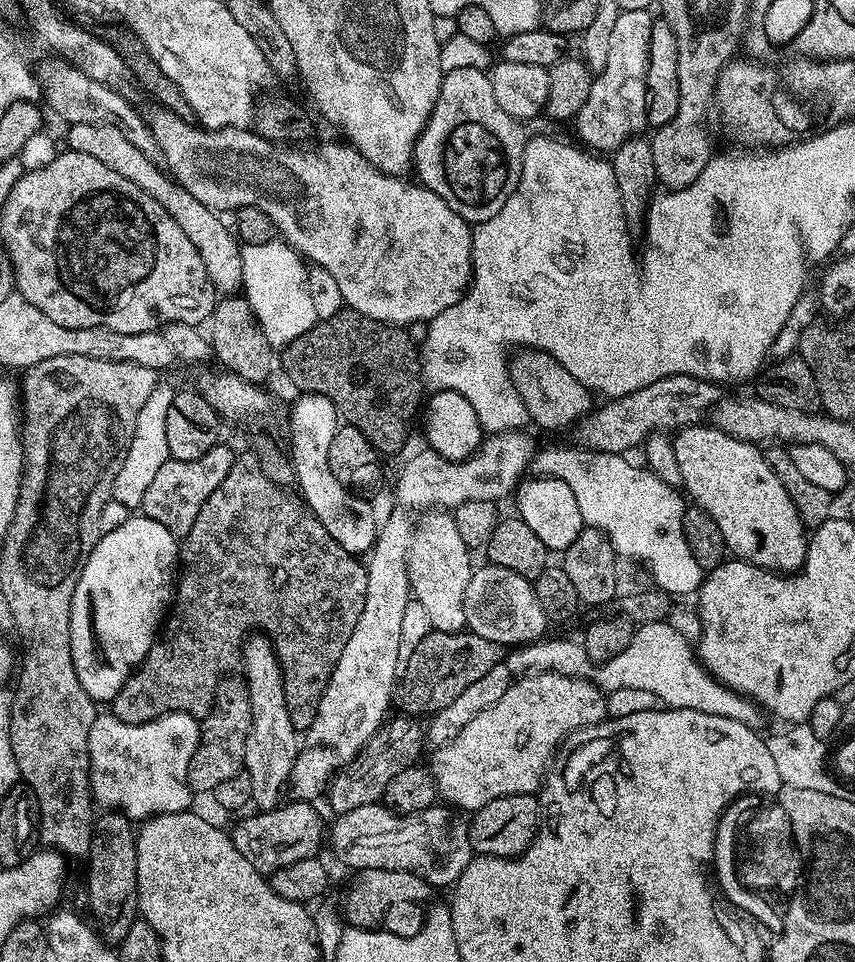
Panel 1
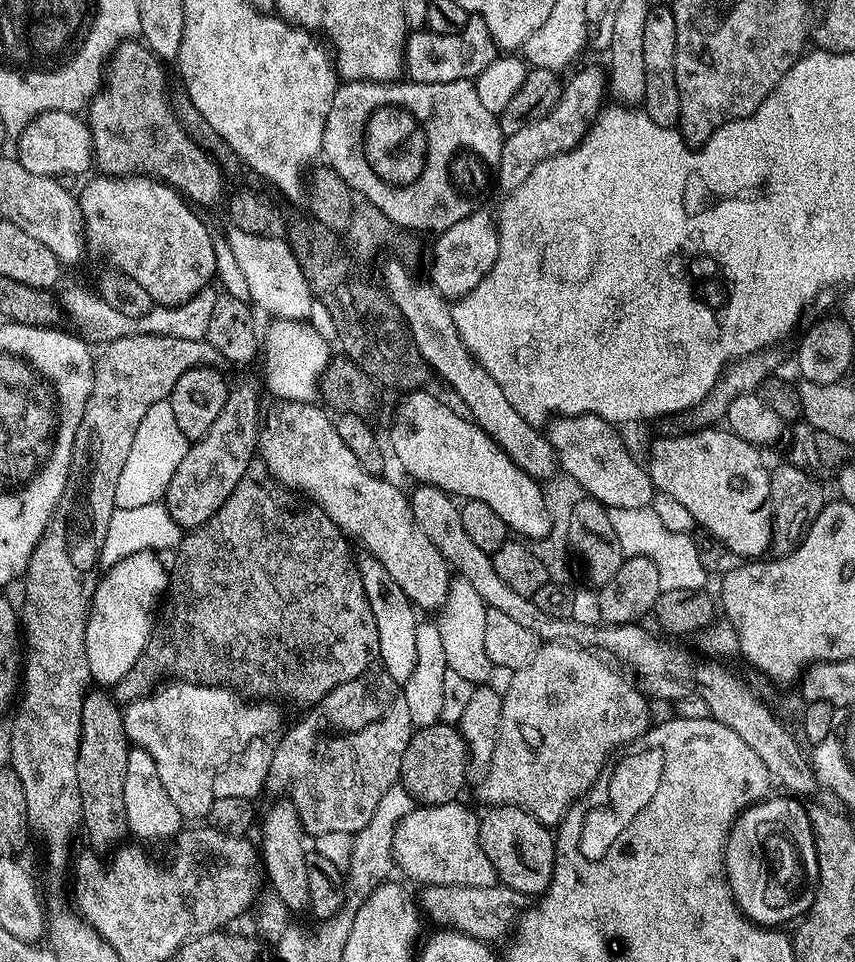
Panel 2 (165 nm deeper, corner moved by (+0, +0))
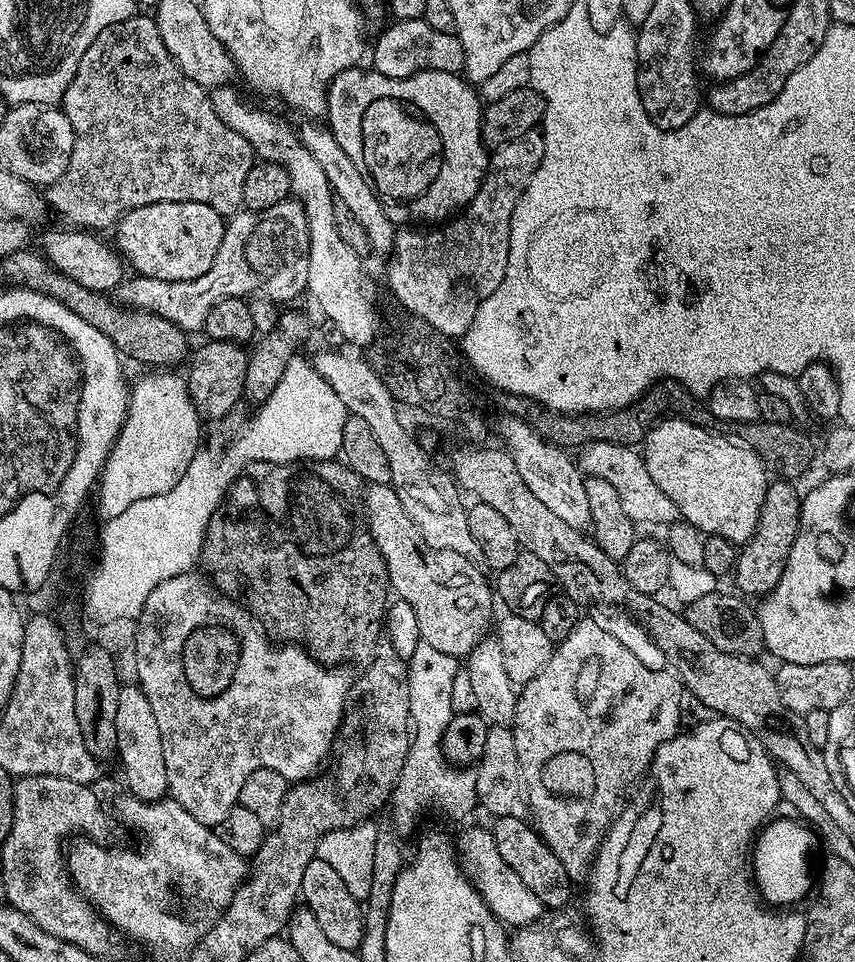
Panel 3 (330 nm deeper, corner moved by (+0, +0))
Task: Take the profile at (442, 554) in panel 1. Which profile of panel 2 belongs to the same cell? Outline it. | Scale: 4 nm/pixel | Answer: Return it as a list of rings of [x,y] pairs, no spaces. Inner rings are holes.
[[[463,578],[453,579],[448,585],[448,593],[444,603],[438,609],[440,620],[435,621],[438,634],[442,634],[442,646],[446,649],[446,662],[449,673],[461,676],[464,680],[484,682],[494,665],[486,654],[486,614],[489,607],[485,604],[482,594],[474,590],[474,586]]]

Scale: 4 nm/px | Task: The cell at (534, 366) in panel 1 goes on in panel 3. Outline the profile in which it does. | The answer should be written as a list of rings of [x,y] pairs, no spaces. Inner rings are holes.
[[[598,442],[586,444],[578,452],[578,465],[585,477],[603,478],[614,486],[618,494],[618,502],[622,502],[622,510],[631,518],[633,524],[661,524],[667,526],[677,519],[678,513],[674,502],[658,490],[658,482],[650,478],[650,470],[646,470],[643,455],[635,447],[614,442]]]

